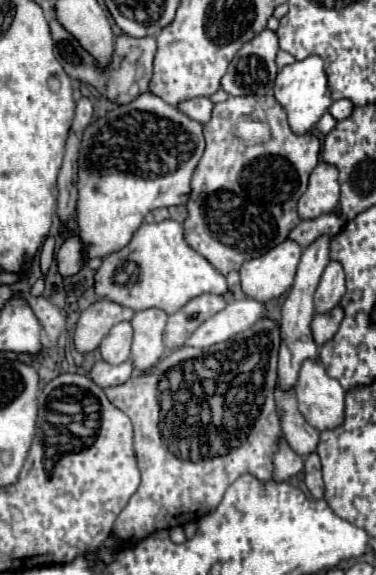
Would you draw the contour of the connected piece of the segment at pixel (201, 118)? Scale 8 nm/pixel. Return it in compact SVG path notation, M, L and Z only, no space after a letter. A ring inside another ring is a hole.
M193 98L193 100L185 100L185 104L179 104L179 110L183 110L193 120L205 124L211 120L213 102L209 98Z

